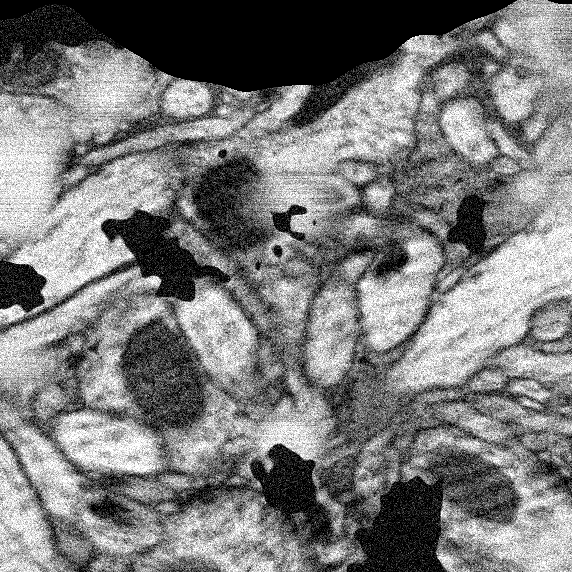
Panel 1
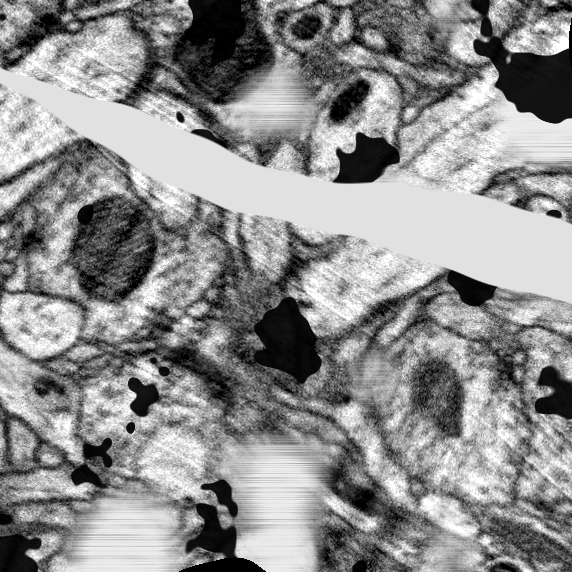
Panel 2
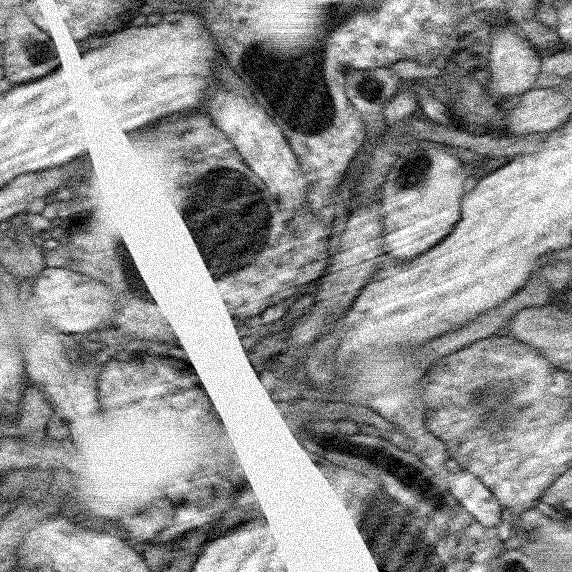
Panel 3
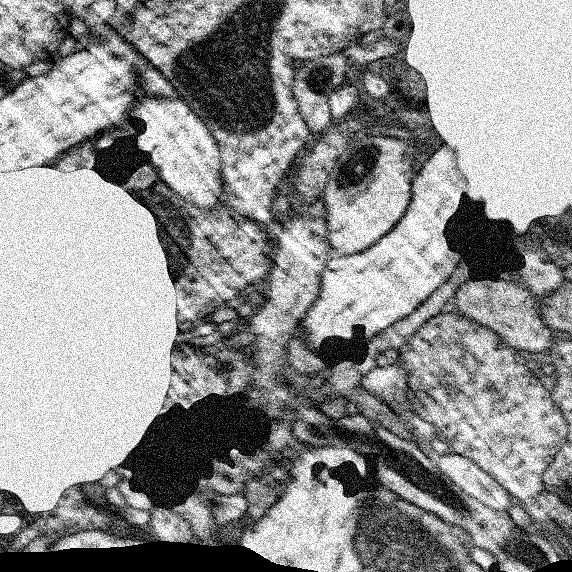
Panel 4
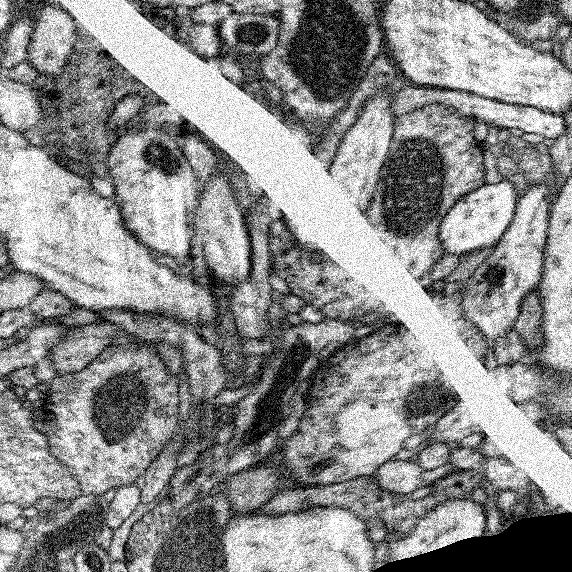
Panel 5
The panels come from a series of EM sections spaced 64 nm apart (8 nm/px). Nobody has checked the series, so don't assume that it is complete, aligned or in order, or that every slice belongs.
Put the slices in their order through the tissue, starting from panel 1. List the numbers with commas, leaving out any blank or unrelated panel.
1, 5, 2, 3, 4

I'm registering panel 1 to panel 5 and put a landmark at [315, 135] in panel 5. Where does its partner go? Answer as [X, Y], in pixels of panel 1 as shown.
[266, 286]

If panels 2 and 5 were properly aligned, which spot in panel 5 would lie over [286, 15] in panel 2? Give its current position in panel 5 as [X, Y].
[269, 17]

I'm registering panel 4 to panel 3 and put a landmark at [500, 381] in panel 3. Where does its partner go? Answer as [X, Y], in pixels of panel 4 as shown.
[457, 361]

